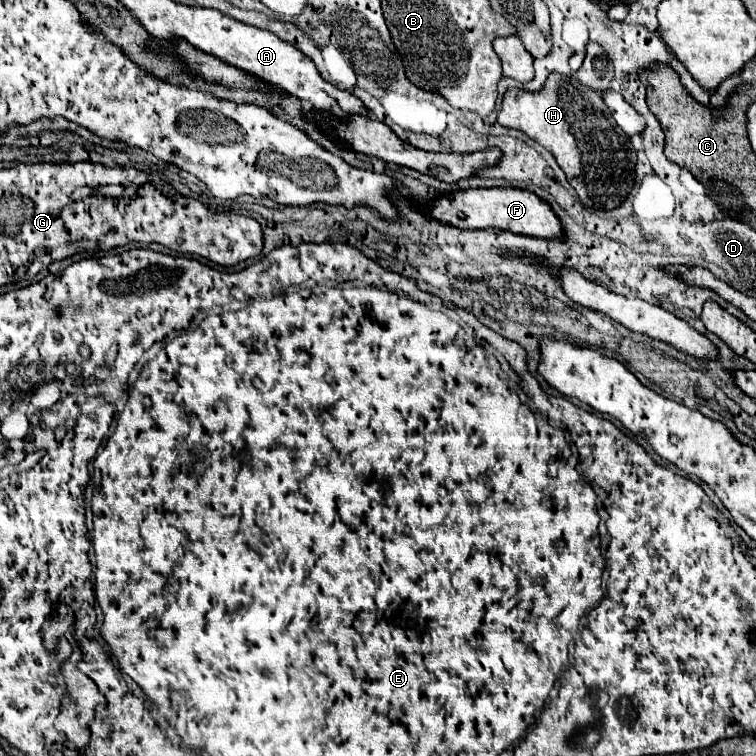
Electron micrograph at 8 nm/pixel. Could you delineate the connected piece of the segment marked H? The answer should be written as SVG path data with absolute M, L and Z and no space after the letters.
M551 73L541 93L507 89L501 111L497 113L497 123L509 129L519 129L549 149L565 171L567 181L577 191L581 203L587 207L613 209L625 201L633 187L637 157L629 143L629 135L625 135L613 121L601 93L581 85L575 77Z

